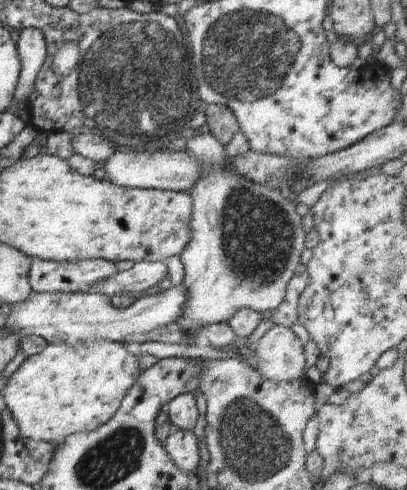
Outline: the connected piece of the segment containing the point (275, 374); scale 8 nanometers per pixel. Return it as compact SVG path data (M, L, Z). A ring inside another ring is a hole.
M275 325L256 344L254 368L270 382L292 382L304 379L306 358L304 346L291 328Z

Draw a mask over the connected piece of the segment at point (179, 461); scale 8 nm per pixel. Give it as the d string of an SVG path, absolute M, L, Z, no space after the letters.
M180 430L164 440L164 449L170 459L186 472L196 472L199 467L199 441L192 430Z

